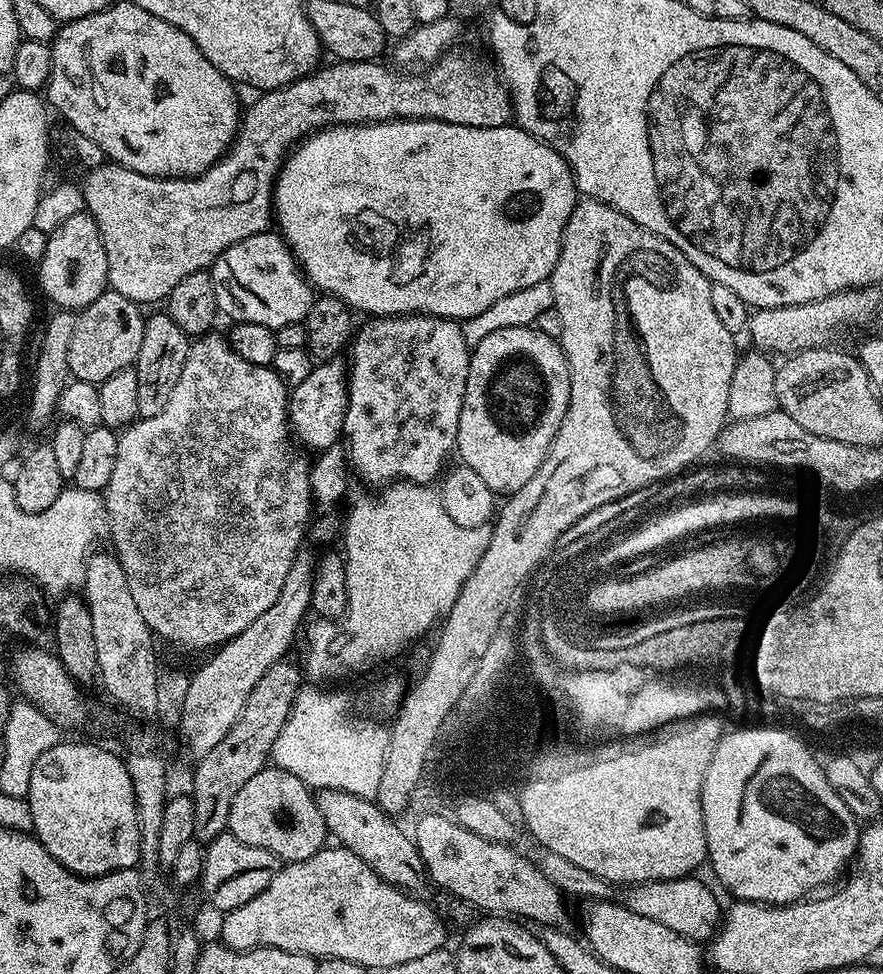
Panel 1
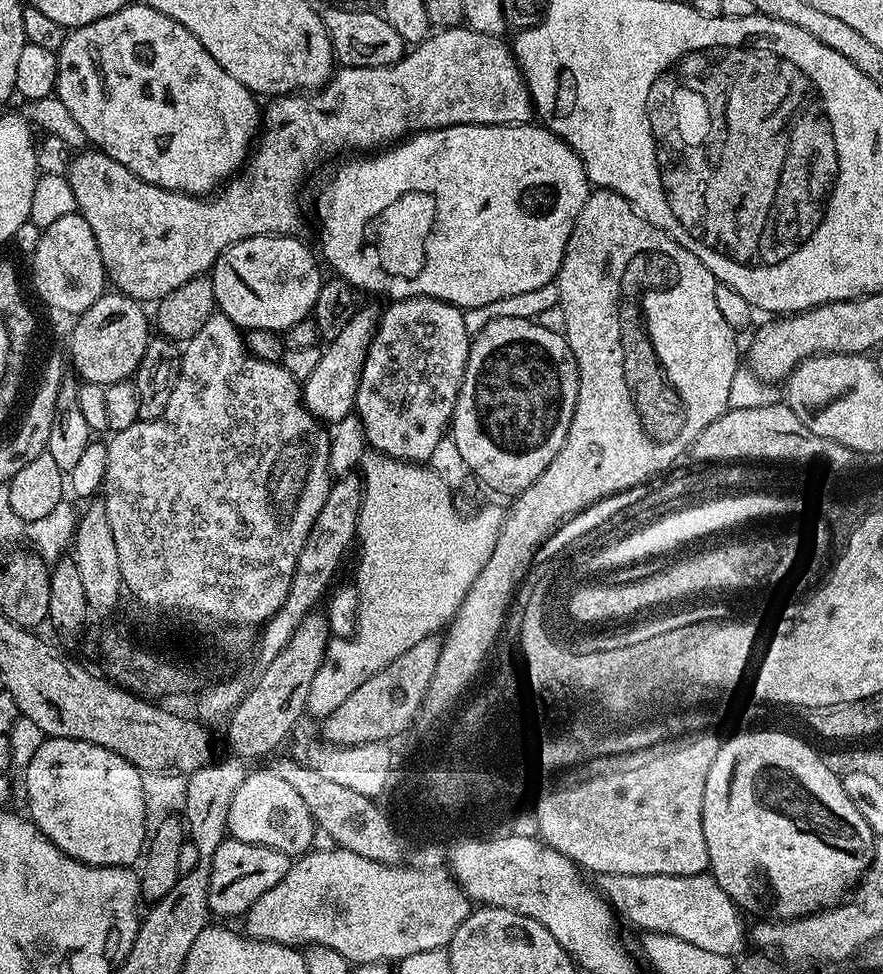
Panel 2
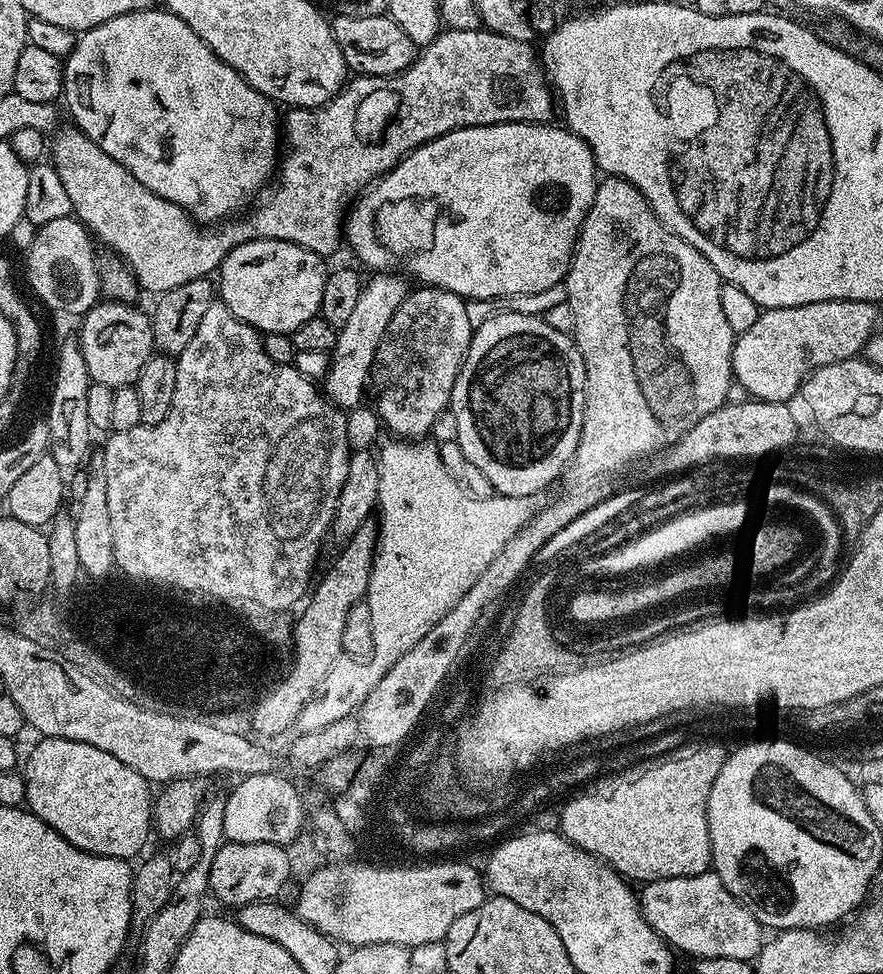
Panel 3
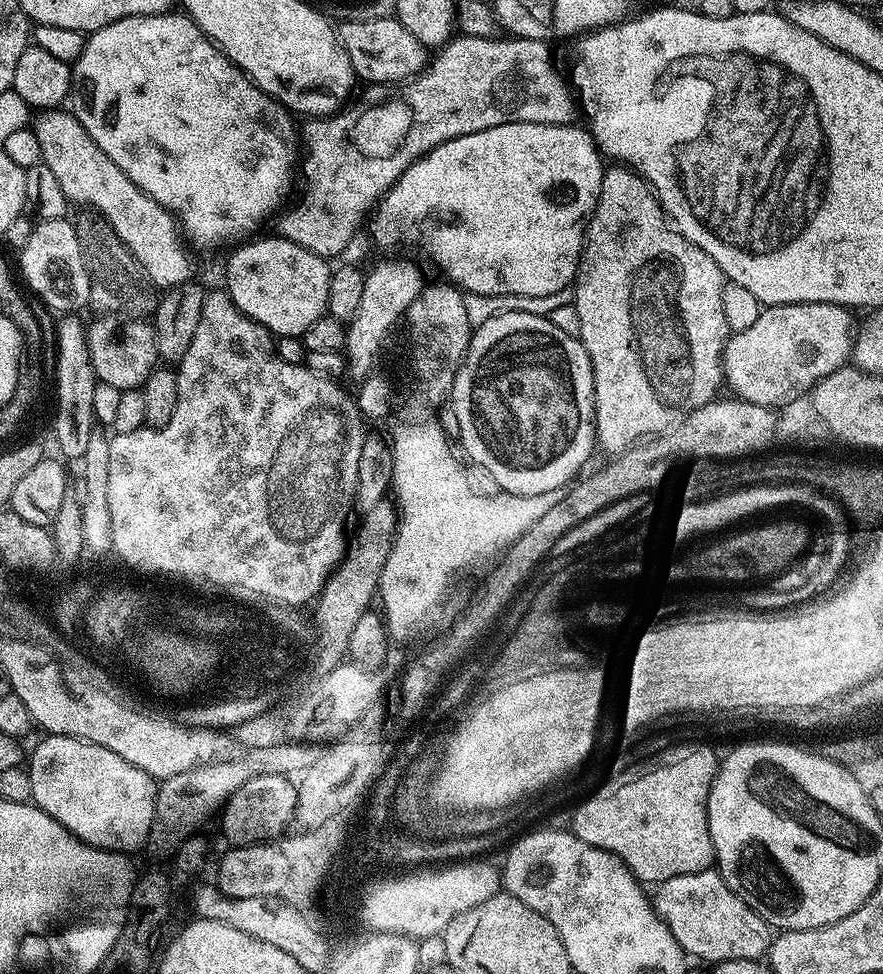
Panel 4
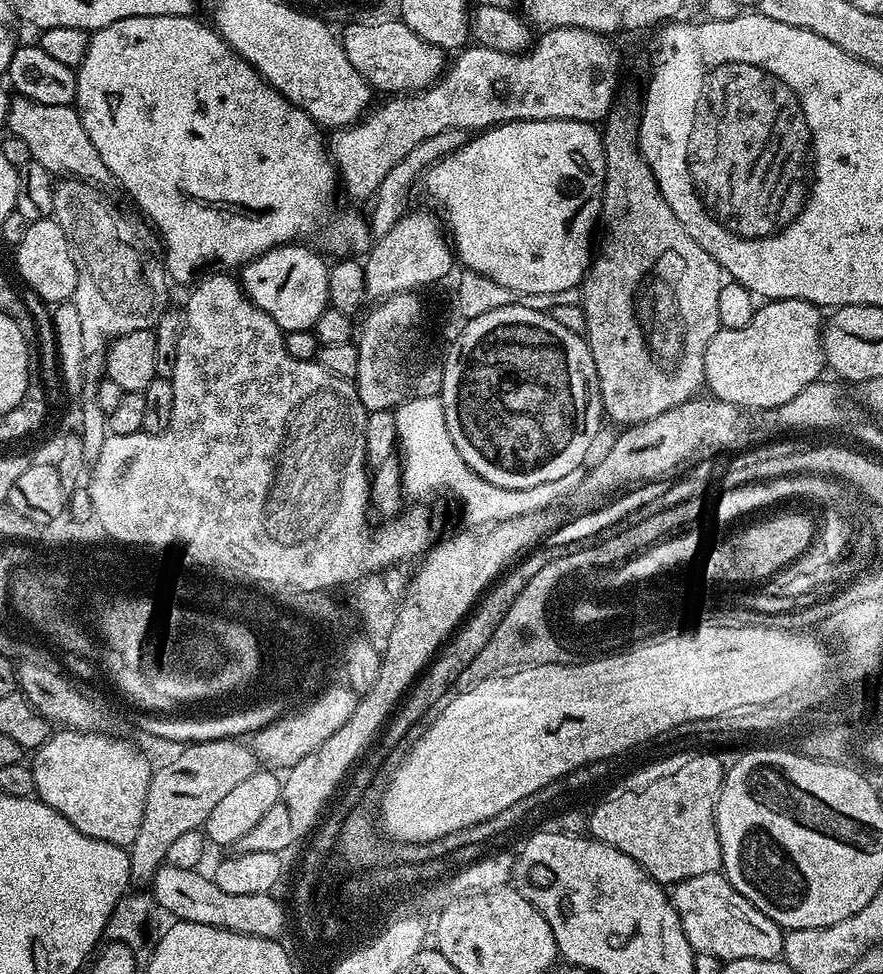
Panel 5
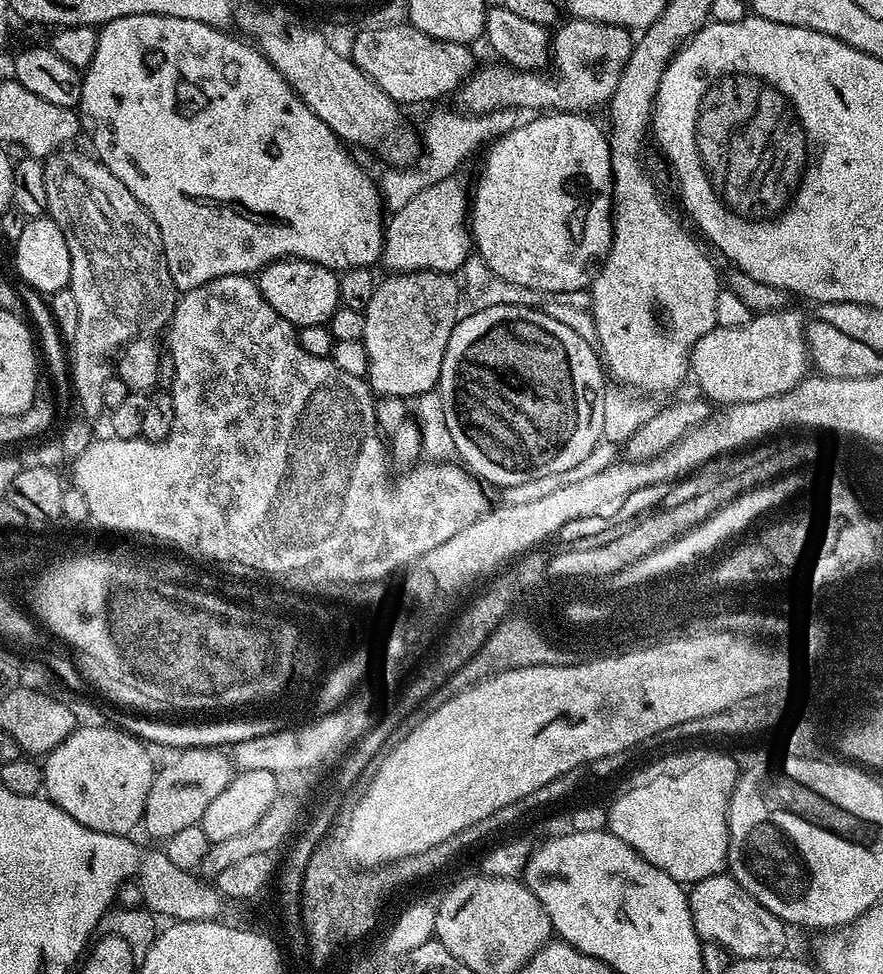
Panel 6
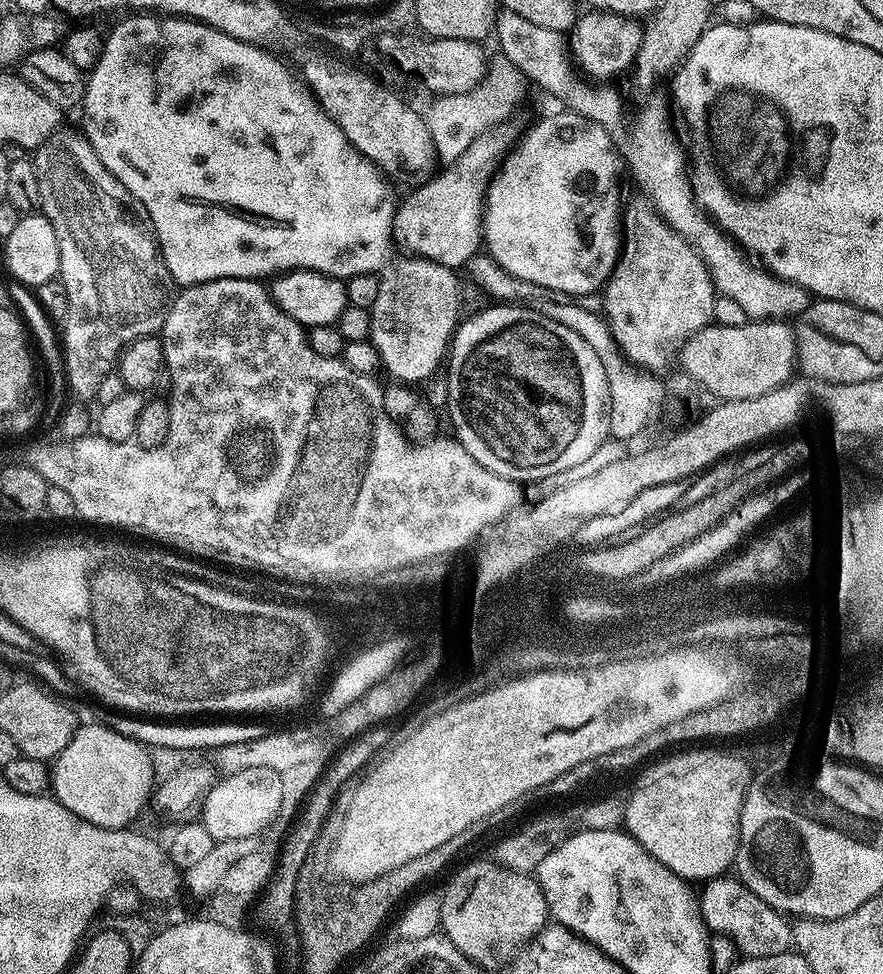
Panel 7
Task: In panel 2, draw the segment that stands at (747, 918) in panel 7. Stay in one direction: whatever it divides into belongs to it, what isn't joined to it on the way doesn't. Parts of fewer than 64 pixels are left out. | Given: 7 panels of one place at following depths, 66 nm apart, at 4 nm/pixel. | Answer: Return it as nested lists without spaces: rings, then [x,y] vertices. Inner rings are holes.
[[[609,872],[597,875],[594,880],[595,887],[606,897],[609,904],[621,917],[624,916],[644,932],[661,932],[674,938],[682,938],[682,942],[690,942],[699,946],[701,950],[710,950],[710,954],[722,954],[735,957],[736,952],[746,944],[746,928],[742,909],[718,886],[718,882],[711,874],[699,876],[663,876],[662,874],[610,874]]]

